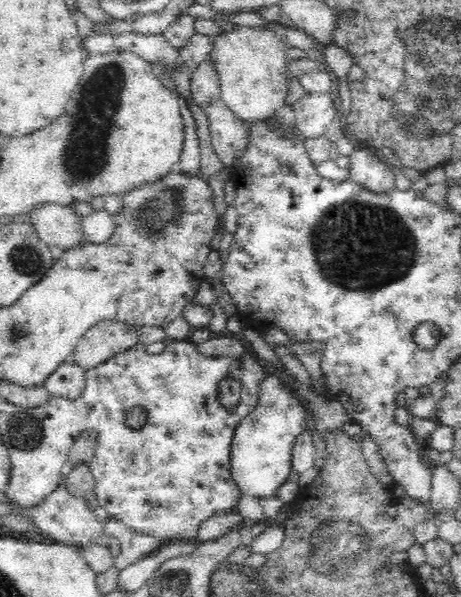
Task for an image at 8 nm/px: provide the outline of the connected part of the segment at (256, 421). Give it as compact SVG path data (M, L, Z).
M274 374L262 382L261 398L253 413L237 427L232 446L232 475L242 494L276 496L293 470L293 445L305 429L304 407L294 393Z

